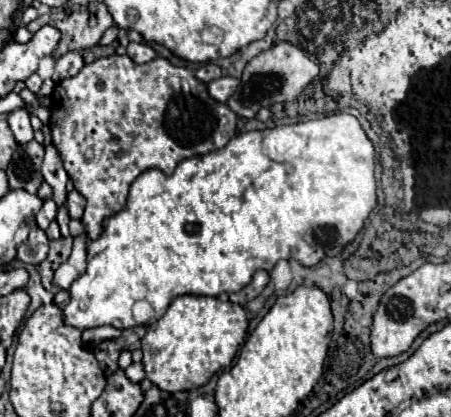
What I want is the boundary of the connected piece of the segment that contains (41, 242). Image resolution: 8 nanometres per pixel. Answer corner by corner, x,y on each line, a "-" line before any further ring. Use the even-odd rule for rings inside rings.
37,226
31,228
29,232
29,238
27,242
23,242
17,250
17,258
25,264
41,264
45,258
47,258
47,252
49,252
49,238
45,236
43,230
39,230

